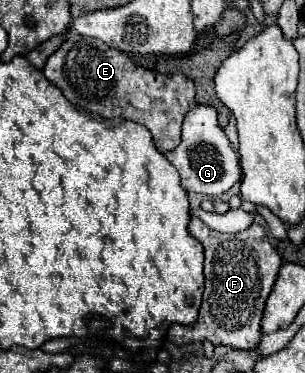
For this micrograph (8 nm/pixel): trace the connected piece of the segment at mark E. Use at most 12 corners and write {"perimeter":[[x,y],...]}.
{"perimeter":[[70,36],[42,68],[66,100],[170,152],[194,82]]}

